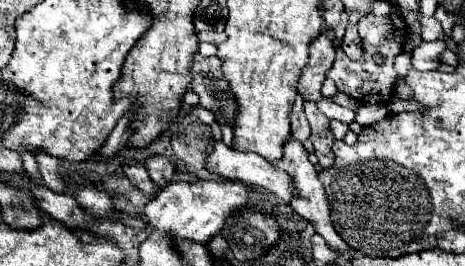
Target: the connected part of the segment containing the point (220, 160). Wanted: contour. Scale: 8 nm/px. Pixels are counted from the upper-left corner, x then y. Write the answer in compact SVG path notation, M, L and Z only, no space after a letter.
M216 142L216 148L208 158L208 166L212 172L228 180L260 186L282 198L286 204L290 204L290 200L296 196L292 178L286 172L270 166L268 160L254 152L238 152L234 148L228 148L224 142Z

